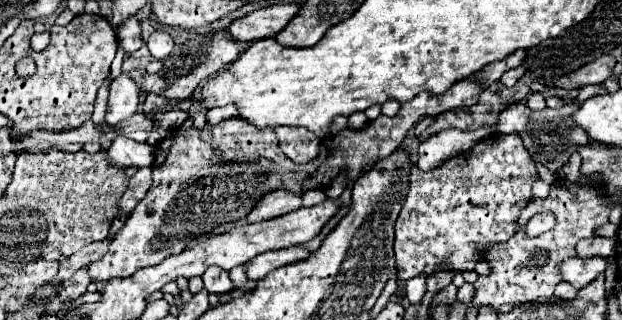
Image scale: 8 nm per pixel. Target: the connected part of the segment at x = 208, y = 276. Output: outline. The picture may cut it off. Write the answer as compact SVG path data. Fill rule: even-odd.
M210 266L204 274L202 274L202 280L204 280L204 288L208 292L214 292L214 294L222 294L222 292L230 292L234 286L228 278L228 272L218 268L218 266Z

